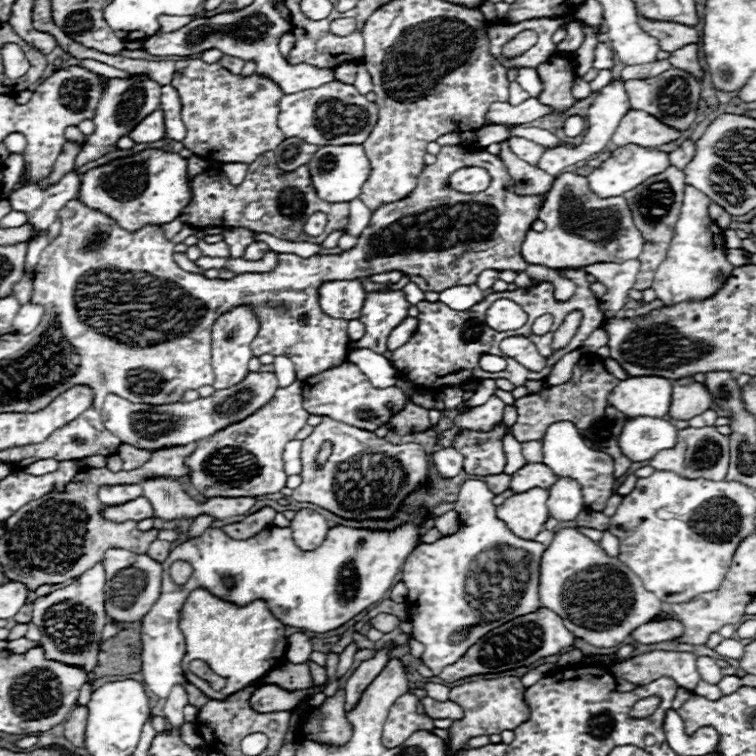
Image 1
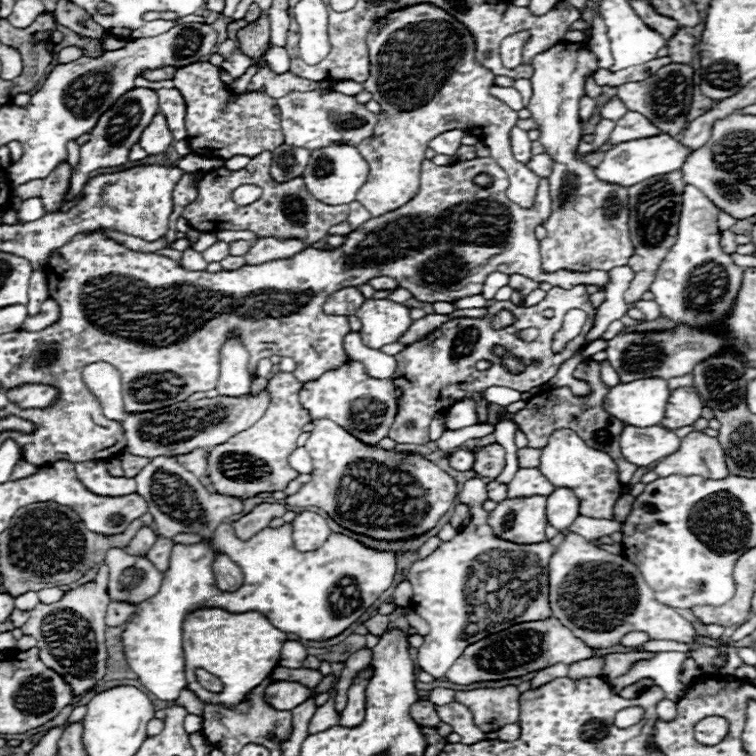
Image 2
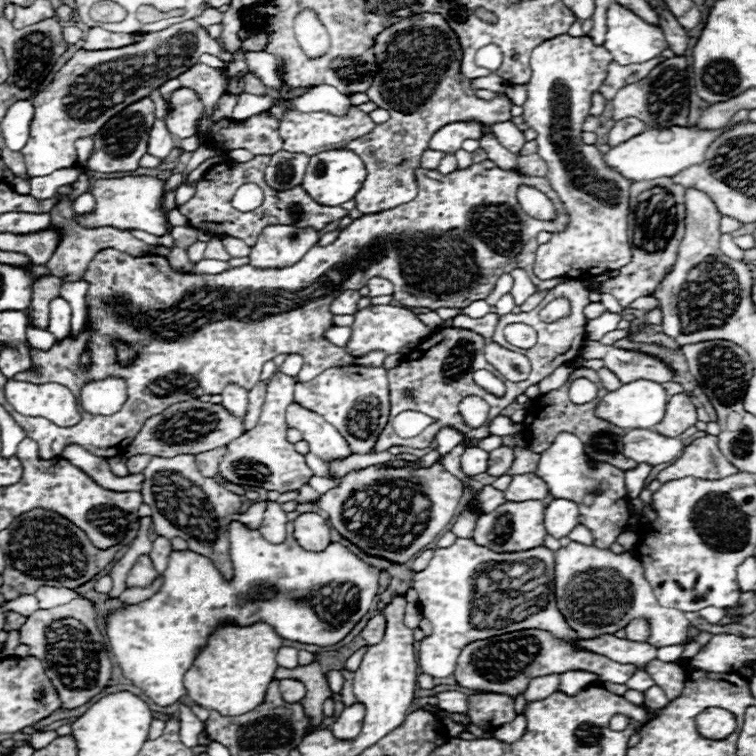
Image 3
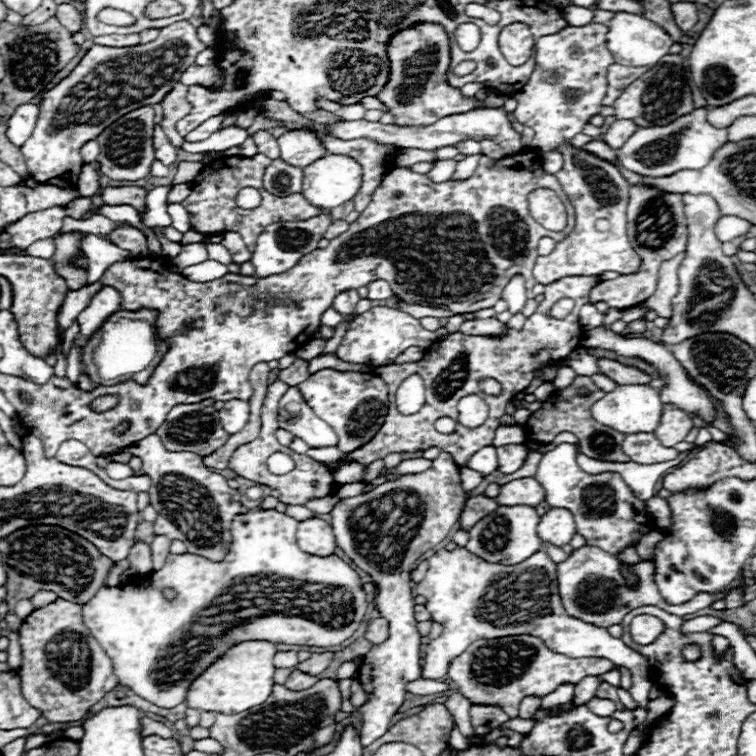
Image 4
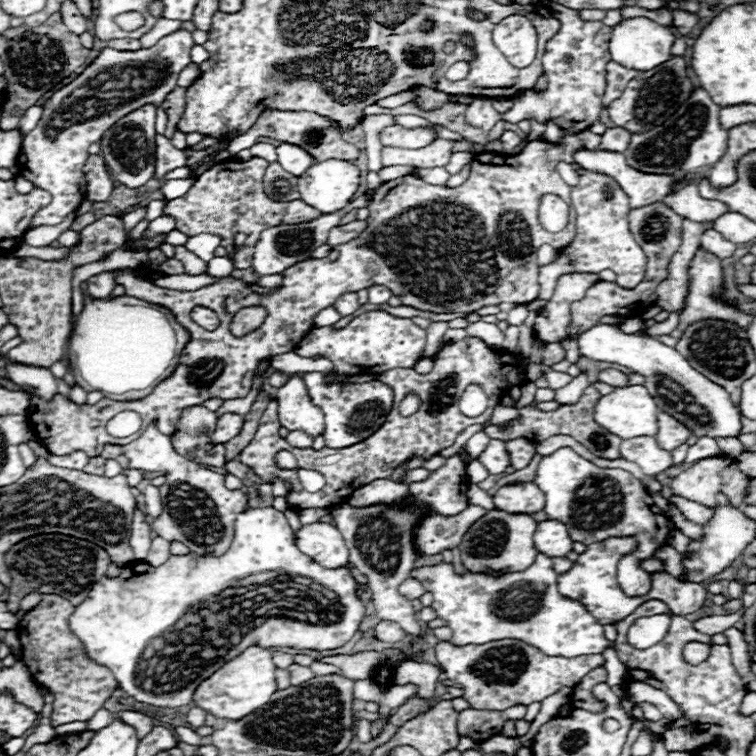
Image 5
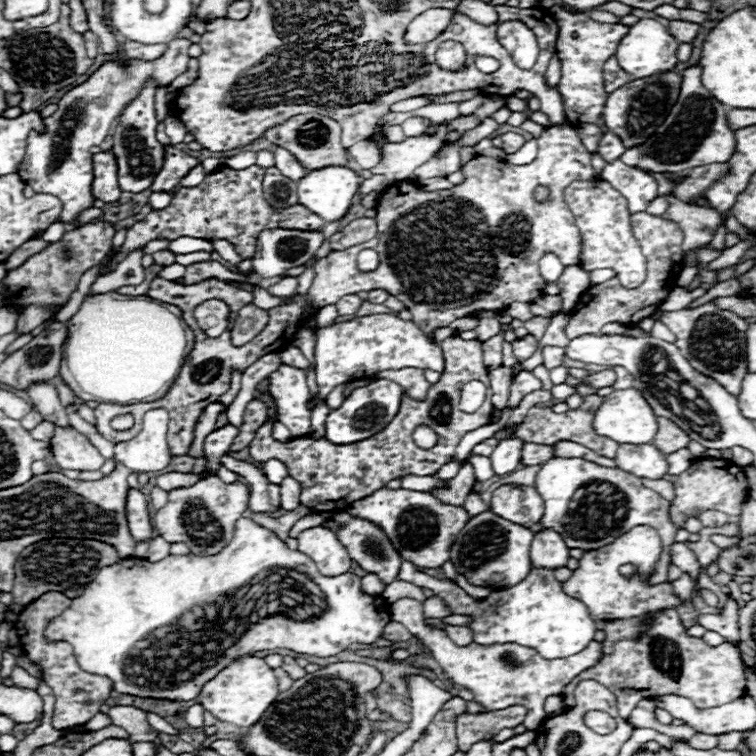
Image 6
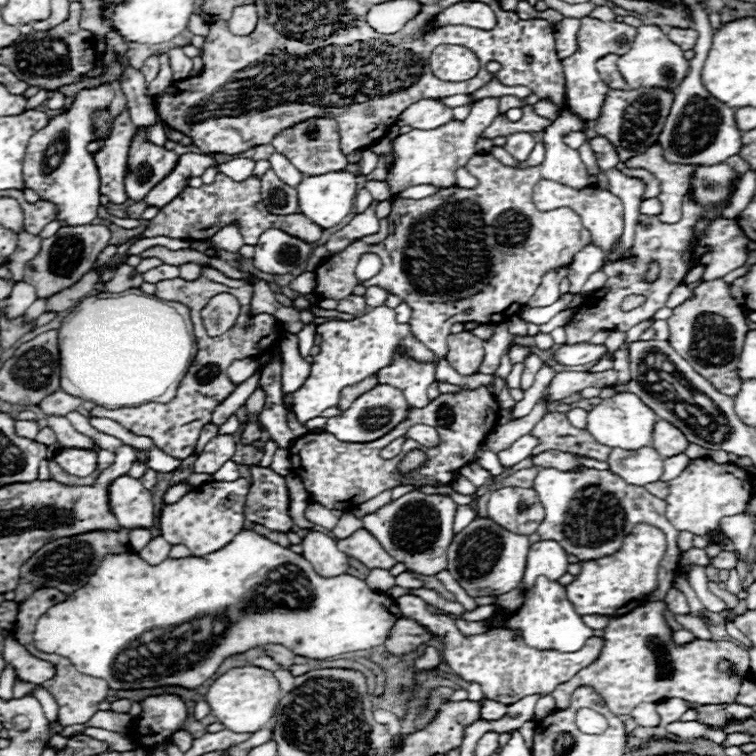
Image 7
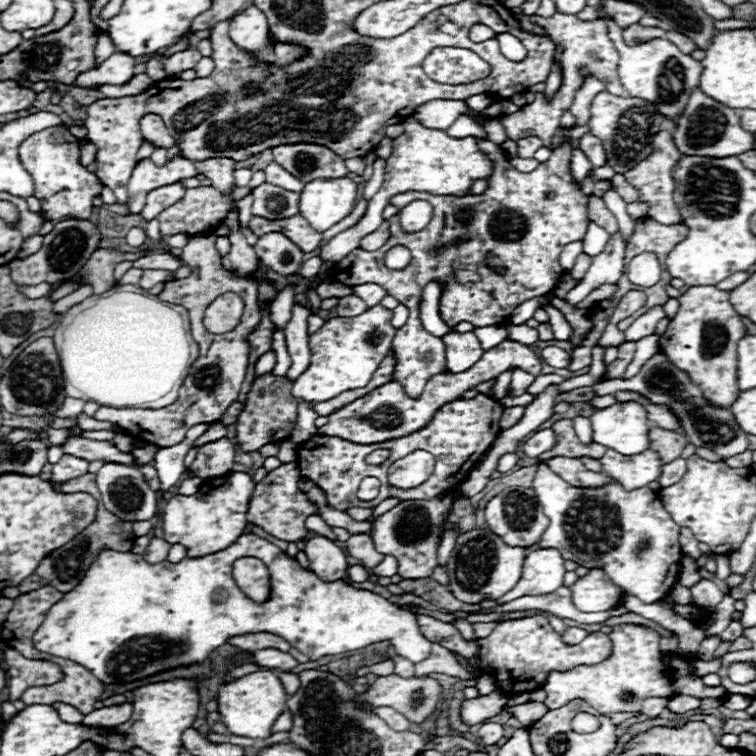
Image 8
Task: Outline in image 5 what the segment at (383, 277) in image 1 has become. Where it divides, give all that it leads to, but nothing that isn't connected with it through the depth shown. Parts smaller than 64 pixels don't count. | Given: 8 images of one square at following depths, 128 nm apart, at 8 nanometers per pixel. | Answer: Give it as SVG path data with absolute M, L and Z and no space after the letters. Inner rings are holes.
M370 286L368 288L368 302L370 304L384 304L388 302L392 292L386 286Z

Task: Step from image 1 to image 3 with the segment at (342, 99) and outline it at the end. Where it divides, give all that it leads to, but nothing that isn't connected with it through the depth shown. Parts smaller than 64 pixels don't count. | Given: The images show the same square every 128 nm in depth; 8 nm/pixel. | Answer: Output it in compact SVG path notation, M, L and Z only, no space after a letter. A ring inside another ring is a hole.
M352 106L352 110L346 116L332 116L328 112L296 112L296 110L288 110L280 122L280 138L284 142L284 150L286 152L294 152L294 154L306 154L306 156L314 156L326 150L338 150L344 148L350 140L364 136L366 132L372 132L376 124L370 120L368 114L360 112L356 106Z

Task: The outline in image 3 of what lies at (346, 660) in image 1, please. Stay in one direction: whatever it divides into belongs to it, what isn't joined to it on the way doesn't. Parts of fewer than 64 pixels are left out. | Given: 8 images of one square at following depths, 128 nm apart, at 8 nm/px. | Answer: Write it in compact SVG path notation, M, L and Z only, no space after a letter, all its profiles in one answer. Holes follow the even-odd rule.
M280 680L280 690L286 702L298 702L306 696L306 686L300 680Z

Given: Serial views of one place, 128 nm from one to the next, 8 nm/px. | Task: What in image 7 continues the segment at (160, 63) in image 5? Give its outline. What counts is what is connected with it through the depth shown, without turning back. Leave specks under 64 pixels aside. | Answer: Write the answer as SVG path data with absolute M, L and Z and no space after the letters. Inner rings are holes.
M174 48L168 54L170 54L170 66L174 72L174 80L188 78L192 72L192 60L182 52L182 48ZM102 84L98 88L90 88L90 90L82 90L72 108L66 110L64 114L56 116L50 120L50 124L46 128L42 128L42 132L36 132L28 146L26 146L26 156L24 156L24 180L26 180L26 186L30 190L34 190L42 200L46 202L52 202L58 210L56 214L56 220L62 220L62 222L68 222L70 226L82 226L82 224L90 224L96 214L98 214L98 206L100 206L100 176L98 176L98 168L96 168L96 162L92 158L92 154L86 150L86 144L92 142L92 140L98 140L94 138L94 114L108 108L110 102L114 98L114 90L110 84Z

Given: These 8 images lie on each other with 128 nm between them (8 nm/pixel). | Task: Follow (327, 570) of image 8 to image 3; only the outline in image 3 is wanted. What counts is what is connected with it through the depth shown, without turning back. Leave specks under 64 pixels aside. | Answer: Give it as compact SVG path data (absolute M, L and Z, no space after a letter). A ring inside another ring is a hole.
M300 514L294 520L294 538L308 552L322 552L332 544L330 524L318 514Z

